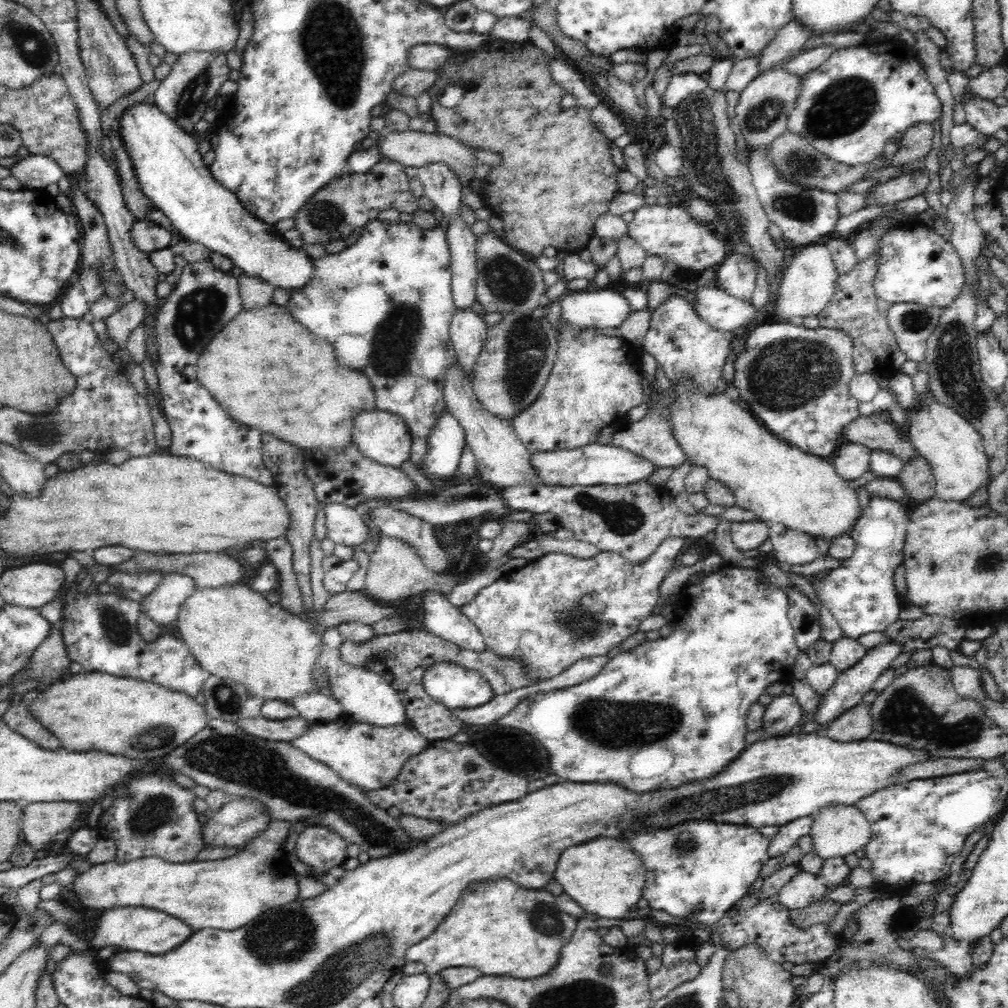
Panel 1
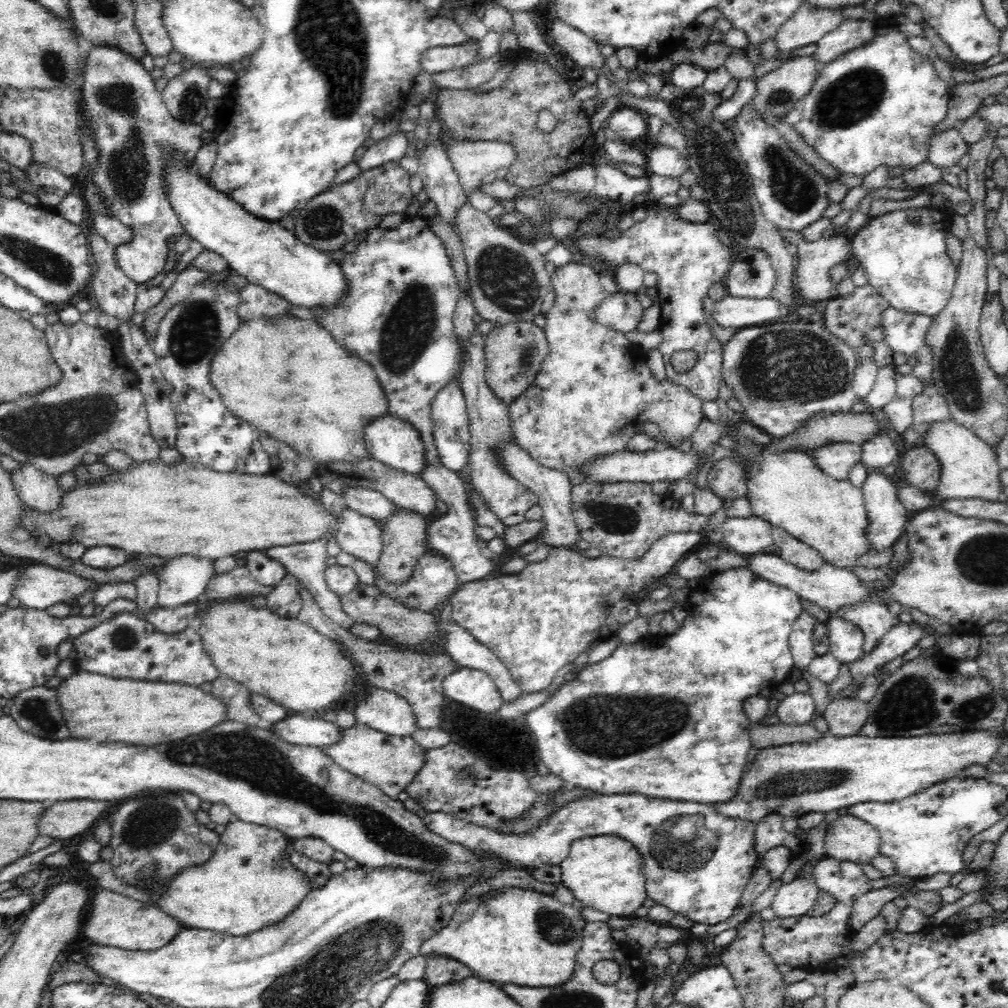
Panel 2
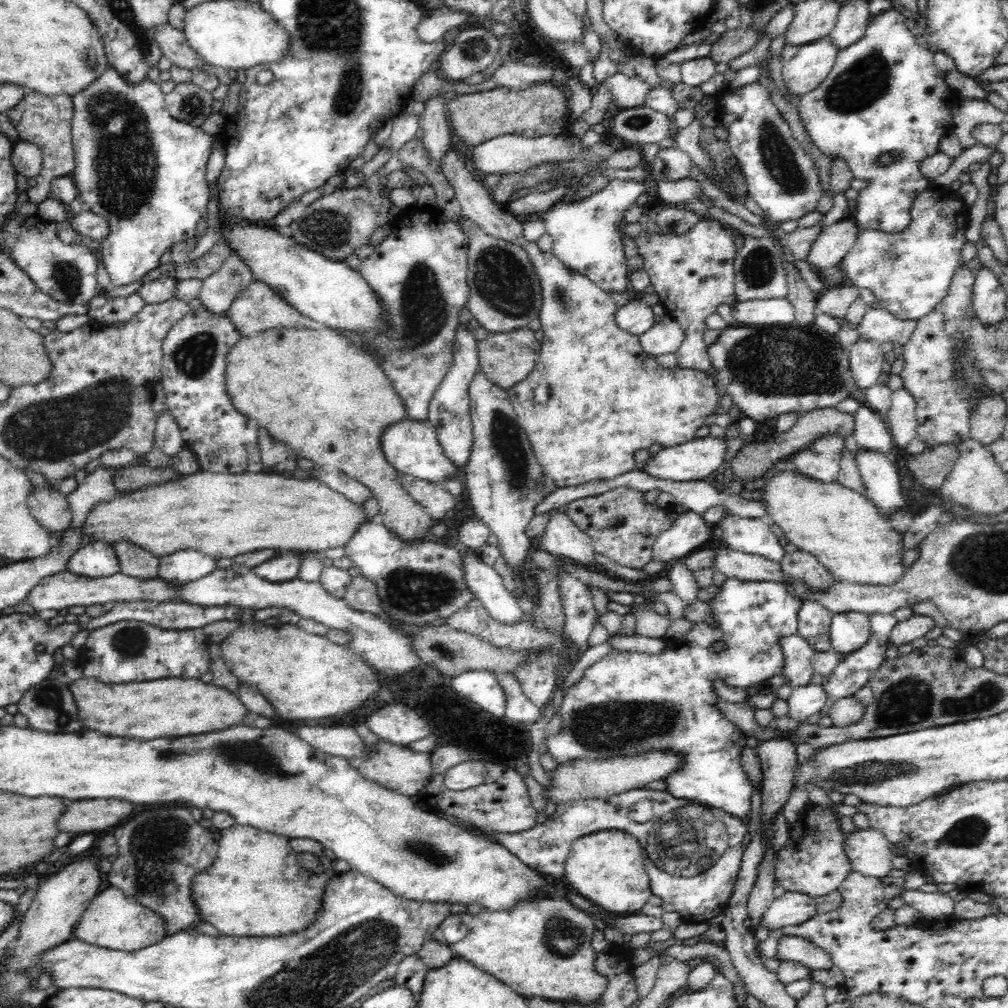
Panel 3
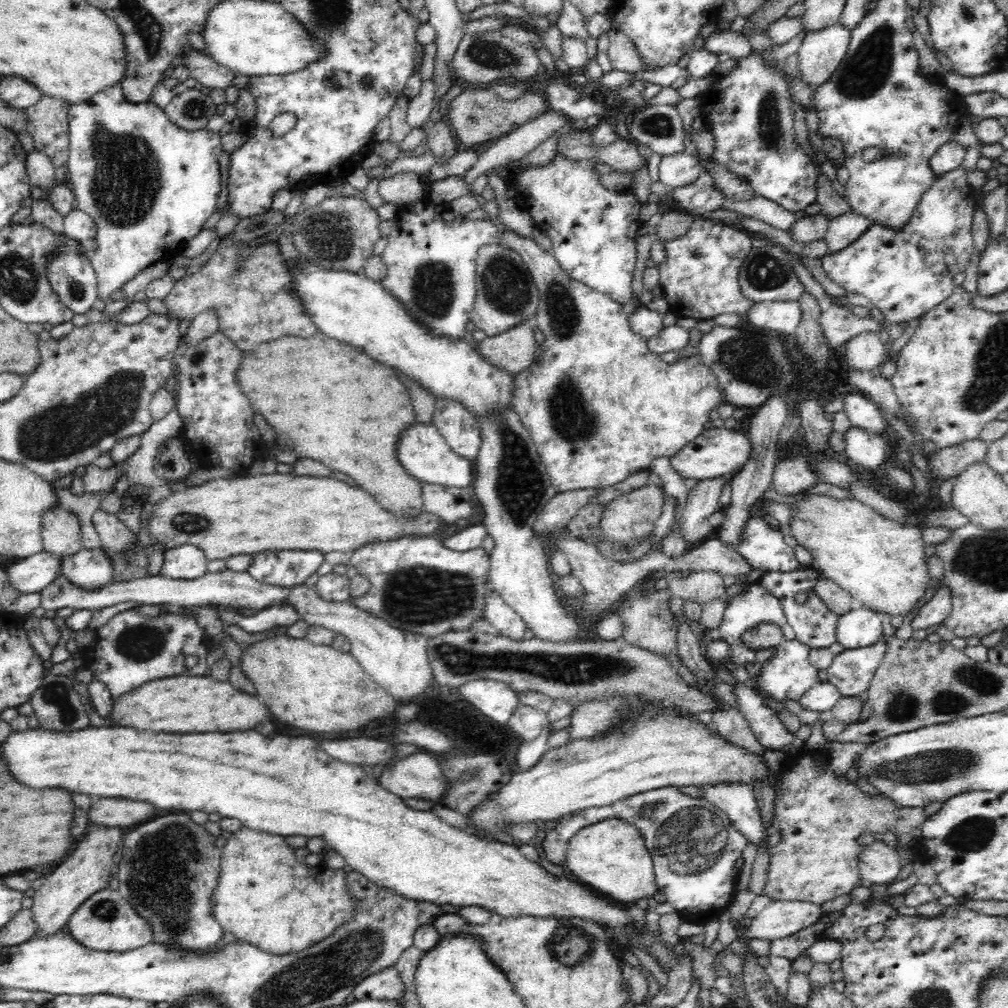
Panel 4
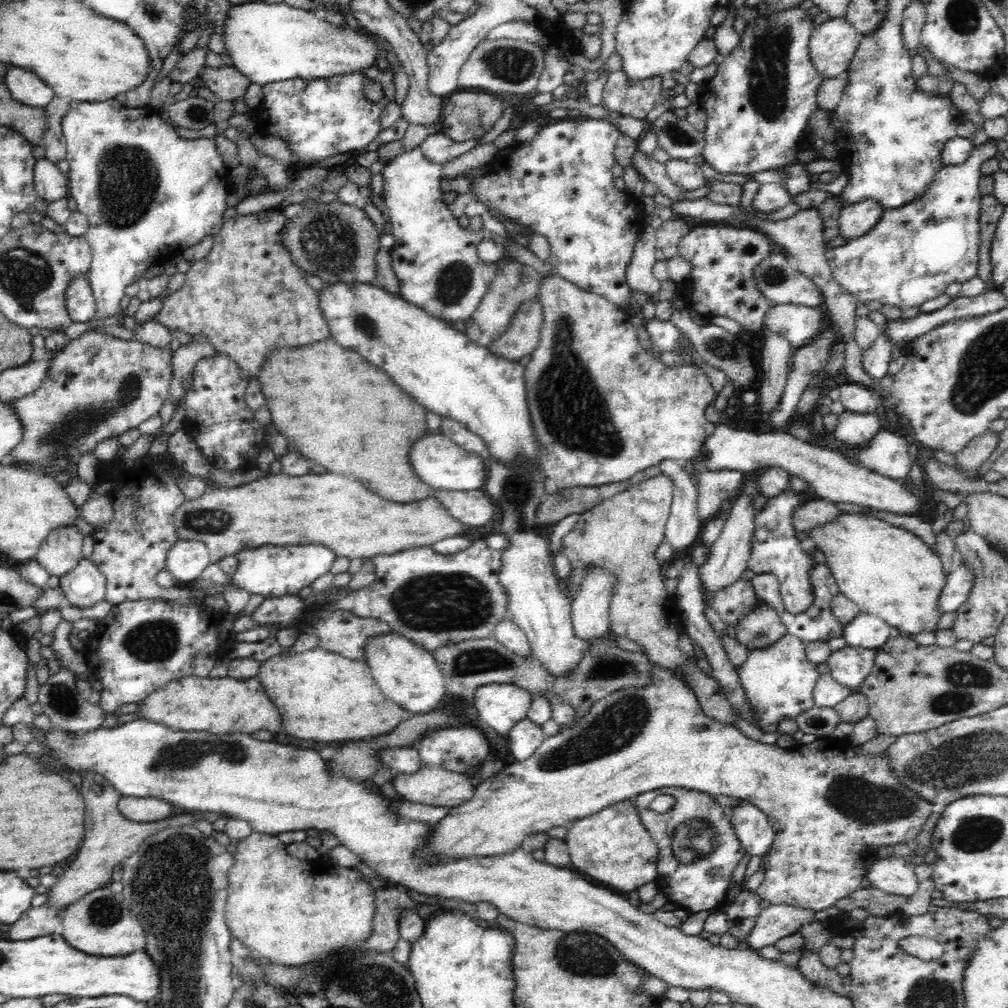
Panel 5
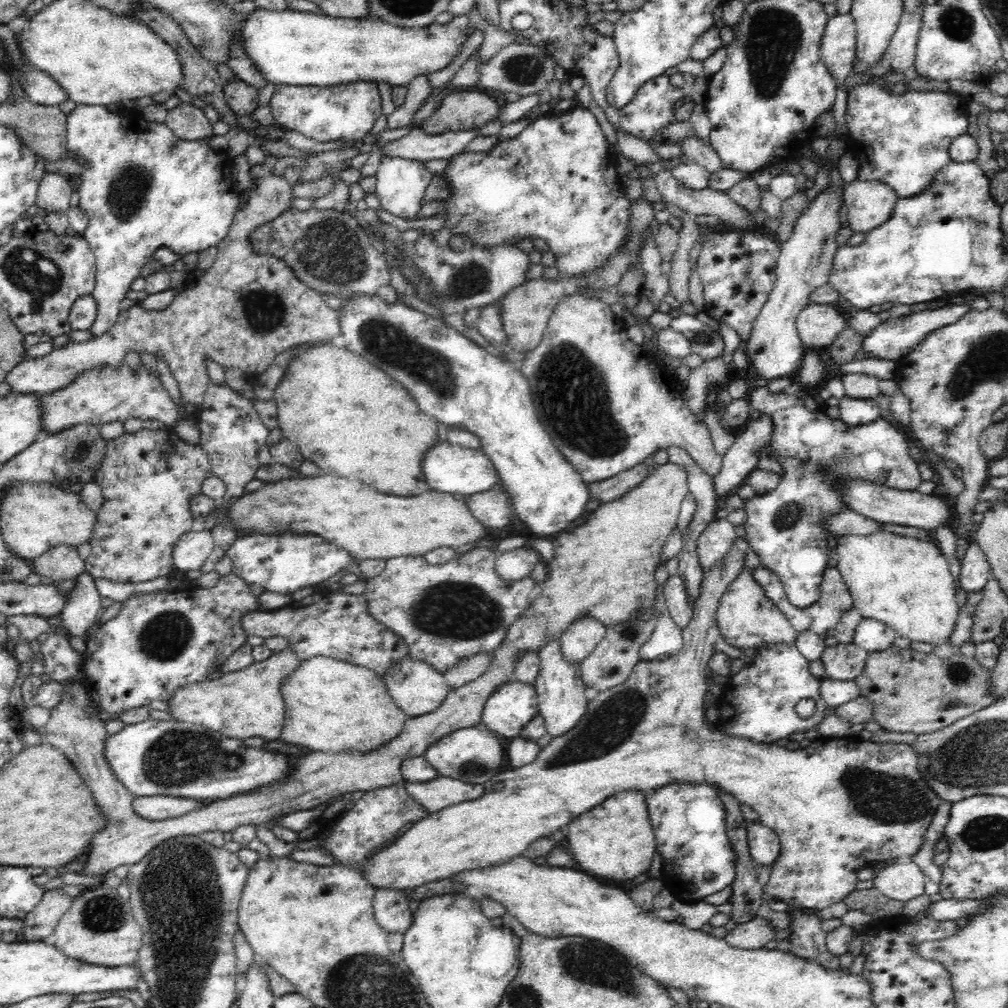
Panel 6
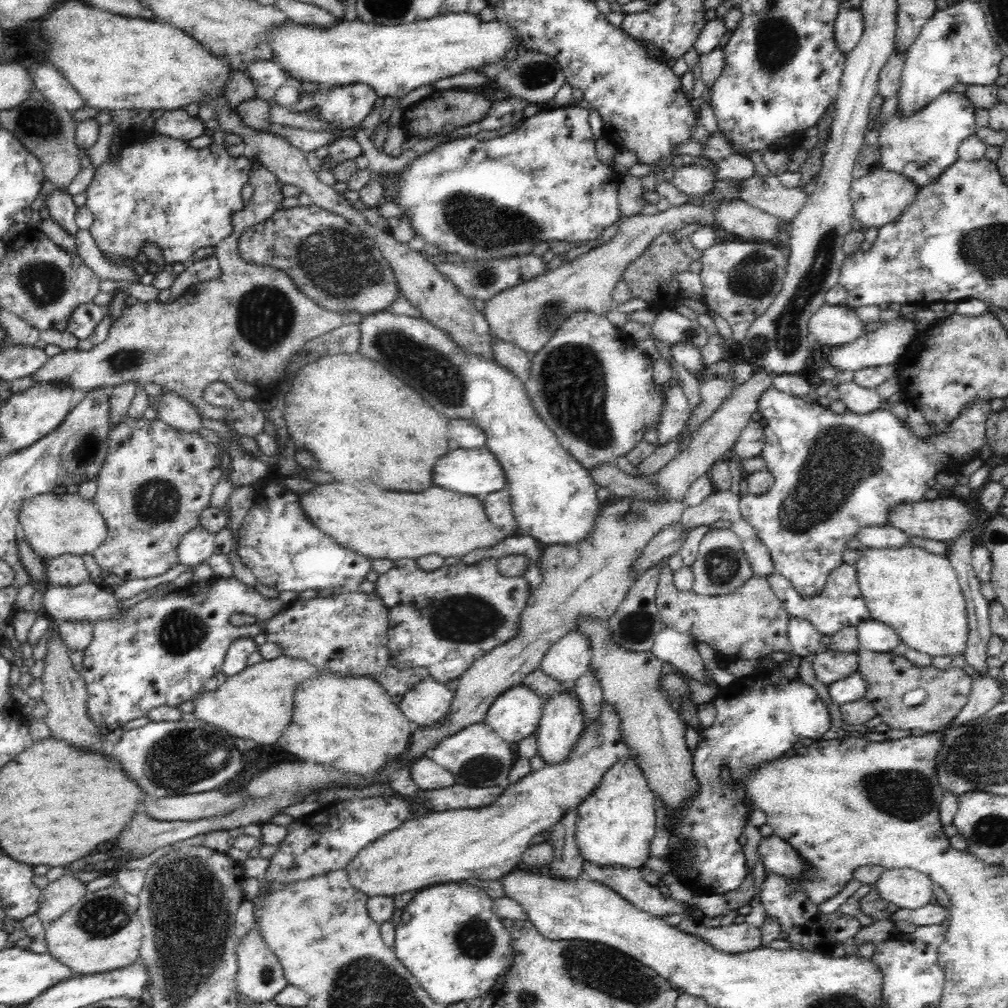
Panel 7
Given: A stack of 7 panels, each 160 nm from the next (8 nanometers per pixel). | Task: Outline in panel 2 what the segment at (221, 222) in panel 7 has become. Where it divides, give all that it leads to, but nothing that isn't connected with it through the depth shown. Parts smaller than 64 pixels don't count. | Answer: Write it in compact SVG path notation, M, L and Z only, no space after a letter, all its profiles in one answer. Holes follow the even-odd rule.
M107 44L88 45L88 64L84 72L81 91L82 102L79 111L84 111L86 123L94 131L94 141L98 145L98 162L92 174L97 190L101 190L103 204L111 216L132 228L134 240L116 245L115 263L128 278L139 285L154 278L164 268L168 258L168 244L171 237L187 235L186 229L174 214L168 201L165 184L165 169L170 158L179 158L186 167L195 163L196 153L203 147L201 124L182 124L177 122L166 109L163 96L154 85L150 71L146 71L141 61L130 58L121 50Z

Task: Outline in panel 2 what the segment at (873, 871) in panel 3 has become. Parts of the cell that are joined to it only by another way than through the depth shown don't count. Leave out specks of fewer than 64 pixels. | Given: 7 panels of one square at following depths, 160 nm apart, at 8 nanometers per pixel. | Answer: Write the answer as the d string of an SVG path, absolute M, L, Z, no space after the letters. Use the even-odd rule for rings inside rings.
M841 811L838 818L830 822L831 826L826 829L824 850L828 858L840 861L854 862L855 864L871 864L871 860L881 854L880 833L875 826L856 818L845 811Z

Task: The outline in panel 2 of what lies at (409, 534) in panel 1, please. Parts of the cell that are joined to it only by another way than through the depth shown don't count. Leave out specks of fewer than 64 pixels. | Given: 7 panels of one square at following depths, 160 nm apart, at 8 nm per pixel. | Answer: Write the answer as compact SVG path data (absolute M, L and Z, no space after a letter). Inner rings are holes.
M346 485L343 488L343 497L347 508L373 518L375 521L382 520L382 522L386 522L388 517L399 509L382 493L372 489Z

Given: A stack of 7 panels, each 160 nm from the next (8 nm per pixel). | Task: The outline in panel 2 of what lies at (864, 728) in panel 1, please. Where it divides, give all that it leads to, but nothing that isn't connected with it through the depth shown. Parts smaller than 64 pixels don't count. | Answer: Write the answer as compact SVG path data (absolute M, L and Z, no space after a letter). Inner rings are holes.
M855 695L833 699L822 717L828 722L829 734L837 737L858 735L866 724L869 704Z

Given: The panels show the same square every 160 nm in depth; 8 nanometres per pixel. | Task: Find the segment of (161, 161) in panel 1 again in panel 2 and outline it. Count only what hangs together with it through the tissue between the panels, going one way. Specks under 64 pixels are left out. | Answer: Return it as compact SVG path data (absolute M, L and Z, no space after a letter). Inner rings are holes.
M179 158L170 159L165 169L168 201L174 209L174 214L178 215L182 228L186 229L187 235L191 239L198 241L204 249L222 255L229 268L234 269L249 283L260 285L271 293L285 298L291 304L304 306L310 310L316 310L318 306L319 308L338 306L336 302L340 302L342 296L346 296L348 285L346 285L346 277L344 277L342 267L338 265L337 261L331 259L328 253L322 253L299 242L294 232L286 230L278 221L267 221L250 214L238 202L234 202L226 194L218 192L208 180L202 179L194 171L194 165L186 167Z

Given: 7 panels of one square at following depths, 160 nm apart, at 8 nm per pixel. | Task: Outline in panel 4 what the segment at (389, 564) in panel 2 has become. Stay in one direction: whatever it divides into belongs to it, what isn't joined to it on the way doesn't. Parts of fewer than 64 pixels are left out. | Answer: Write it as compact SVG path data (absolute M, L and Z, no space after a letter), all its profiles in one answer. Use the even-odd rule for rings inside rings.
M316 332L314 336L310 338L300 338L296 336L284 336L270 342L264 342L264 344L256 346L256 350L250 354L246 352L242 354L242 360L240 366L238 366L237 382L242 389L242 393L246 395L248 404L252 412L258 413L266 418L268 424L276 430L276 438L280 444L286 444L292 448L292 452L296 452L296 456L300 458L312 458L312 460L318 460L322 462L324 466L332 468L332 470L338 470L338 472L344 472L348 476L352 476L352 480L364 488L366 492L370 492L378 503L386 509L386 511L400 515L402 517L417 517L423 510L423 498L422 498L422 483L416 478L411 477L396 457L396 444L398 444L398 438L400 434L410 428L412 424L416 424L413 402L405 388L405 385L396 378L396 373L390 368L386 368L384 364L378 364L374 362L372 358L368 358L366 354L362 354L360 349L356 350L355 346L350 346L345 342L340 342L334 338L328 338L322 332Z

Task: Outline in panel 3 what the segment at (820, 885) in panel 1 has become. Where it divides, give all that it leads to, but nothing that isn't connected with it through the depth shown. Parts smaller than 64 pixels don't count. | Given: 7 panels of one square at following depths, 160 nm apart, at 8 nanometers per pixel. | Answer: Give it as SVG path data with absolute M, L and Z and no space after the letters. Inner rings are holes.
M788 890L774 898L762 915L760 928L778 930L784 926L796 926L810 920L816 914L816 899L809 894Z

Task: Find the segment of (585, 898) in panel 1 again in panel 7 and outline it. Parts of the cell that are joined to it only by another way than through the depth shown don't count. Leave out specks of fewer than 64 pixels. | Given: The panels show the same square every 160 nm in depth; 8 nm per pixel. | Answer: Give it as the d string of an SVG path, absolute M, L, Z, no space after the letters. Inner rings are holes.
M625 758L615 762L601 778L597 789L578 806L575 839L581 856L595 866L642 869L650 856L650 844L656 836L655 794L647 785L637 762Z

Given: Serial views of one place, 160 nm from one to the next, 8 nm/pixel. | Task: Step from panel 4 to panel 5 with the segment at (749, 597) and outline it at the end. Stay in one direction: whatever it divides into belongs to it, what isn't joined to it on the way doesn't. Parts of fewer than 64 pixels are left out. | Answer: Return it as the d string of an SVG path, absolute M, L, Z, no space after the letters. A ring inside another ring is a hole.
M759 602L759 606L750 613L743 615L736 632L737 643L752 650L764 650L780 641L787 633L786 626L779 617L779 613L766 602Z

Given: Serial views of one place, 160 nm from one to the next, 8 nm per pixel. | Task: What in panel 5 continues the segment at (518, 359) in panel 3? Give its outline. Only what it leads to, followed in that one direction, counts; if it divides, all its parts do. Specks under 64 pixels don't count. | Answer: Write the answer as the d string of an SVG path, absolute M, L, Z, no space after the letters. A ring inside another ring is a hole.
M538 296L524 301L516 310L510 326L498 340L486 340L490 351L499 357L516 361L538 346L544 318L544 307Z

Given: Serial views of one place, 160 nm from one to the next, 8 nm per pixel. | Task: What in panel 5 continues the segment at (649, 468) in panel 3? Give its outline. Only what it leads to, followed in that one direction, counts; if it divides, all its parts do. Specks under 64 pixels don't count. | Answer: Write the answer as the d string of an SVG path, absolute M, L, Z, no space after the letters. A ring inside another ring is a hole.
M716 425L712 434L706 438L702 446L700 458L688 460L697 473L717 470L740 470L745 474L760 471L768 467L778 467L791 475L805 480L818 496L830 502L850 502L858 506L867 506L880 512L892 514L918 515L925 500L920 499L914 491L906 489L900 481L886 478L872 470L862 468L836 450L814 446L796 438L784 430L769 432L746 431Z

